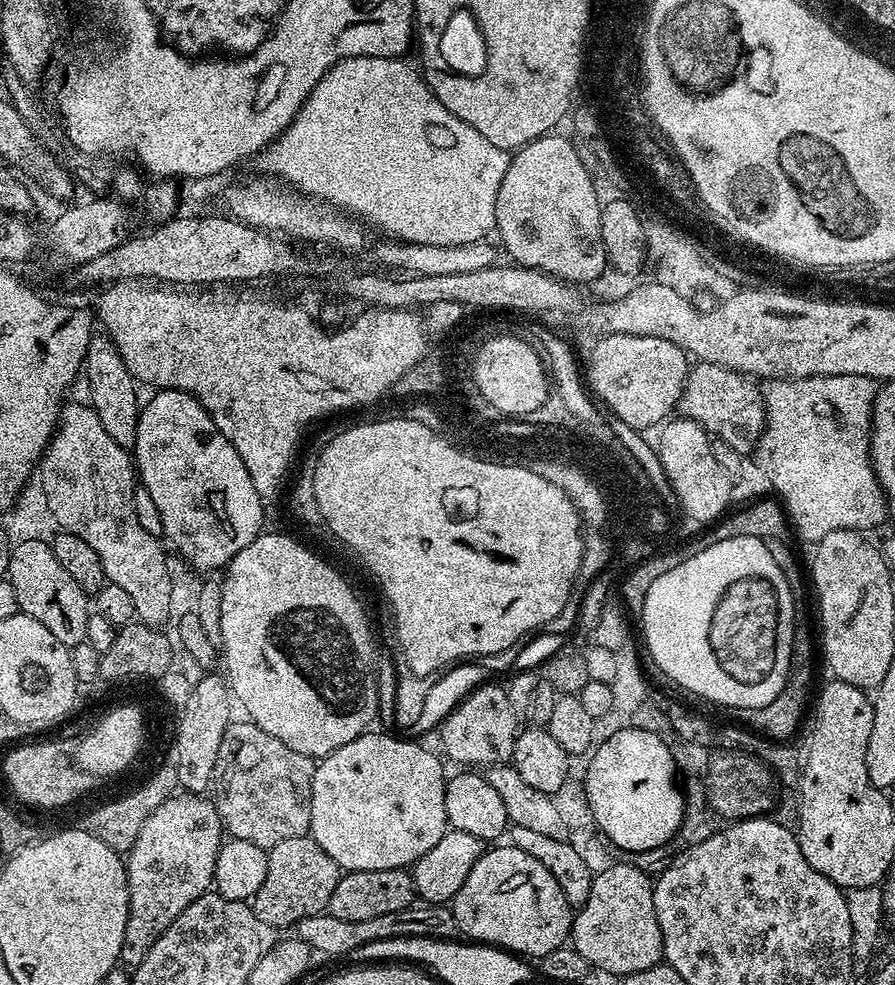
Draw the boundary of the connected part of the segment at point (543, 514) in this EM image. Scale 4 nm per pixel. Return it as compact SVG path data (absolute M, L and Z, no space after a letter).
M408 419L360 422L345 432L337 431L332 440L323 445L314 468L314 498L318 502L321 521L325 525L332 524L333 534L342 543L349 544L360 555L361 562L376 575L376 580L392 607L392 616L396 619L396 640L400 643L399 659L414 674L425 678L431 677L431 672L439 673L445 666L452 666L469 658L496 656L507 648L515 649L529 634L543 629L552 618L563 613L567 600L574 596L575 575L578 574L583 560L584 533L581 531L579 512L558 487L522 465L496 464L487 458L479 460L478 457L471 456L474 455L471 451L456 444L455 448L450 441L443 438L445 437L439 431Z

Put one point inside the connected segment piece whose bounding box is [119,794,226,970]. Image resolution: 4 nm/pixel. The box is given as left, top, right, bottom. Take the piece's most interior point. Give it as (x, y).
(173, 864)

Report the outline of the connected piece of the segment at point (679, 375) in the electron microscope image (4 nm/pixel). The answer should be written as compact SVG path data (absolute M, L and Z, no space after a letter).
M610 334L599 337L595 343L588 356L588 370L586 366L586 384L591 395L609 413L634 429L663 425L680 403L690 371L686 353L674 342L666 342L666 338L638 334Z

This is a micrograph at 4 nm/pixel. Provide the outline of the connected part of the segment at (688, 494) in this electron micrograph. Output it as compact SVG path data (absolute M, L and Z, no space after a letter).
M672 418L667 421L659 429L660 441L655 441L654 447L657 458L660 459L662 470L669 479L676 499L682 499L684 506L691 513L691 516L700 516L700 520L706 520L712 524L708 516L713 516L715 521L719 521L721 517L729 511L728 499L732 496L733 481L722 470L722 466L718 466L718 458L714 458L714 450L712 449L713 437L702 426L698 426L698 422L693 420L685 420L683 418Z

